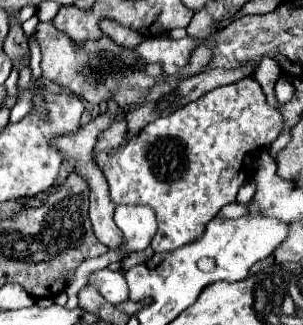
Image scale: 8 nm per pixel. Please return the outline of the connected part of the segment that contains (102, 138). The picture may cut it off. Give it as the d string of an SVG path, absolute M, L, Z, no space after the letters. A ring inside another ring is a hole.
M125 120L111 124L111 128L105 128L105 130L99 134L99 140L97 140L95 148L93 148L93 154L91 154L93 160L95 160L95 152L103 152L103 150L111 150L111 148L119 146L119 144L123 142L125 134L127 134L127 124L125 124Z

